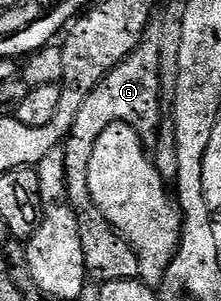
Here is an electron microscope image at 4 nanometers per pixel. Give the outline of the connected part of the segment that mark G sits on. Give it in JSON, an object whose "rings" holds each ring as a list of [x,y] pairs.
{"rings":[[[150,34],[143,39],[128,58],[124,58],[108,75],[94,87],[92,94],[80,106],[74,116],[72,130],[64,141],[64,174],[68,178],[68,202],[80,226],[80,243],[84,246],[86,274],[91,281],[99,285],[117,280],[136,280],[140,276],[138,256],[130,249],[130,244],[113,226],[106,221],[104,214],[92,202],[88,190],[88,161],[92,158],[92,149],[96,138],[113,124],[127,124],[138,131],[143,144],[153,145],[158,127],[164,115],[162,109],[164,97],[160,86],[160,42],[157,35]]]}

